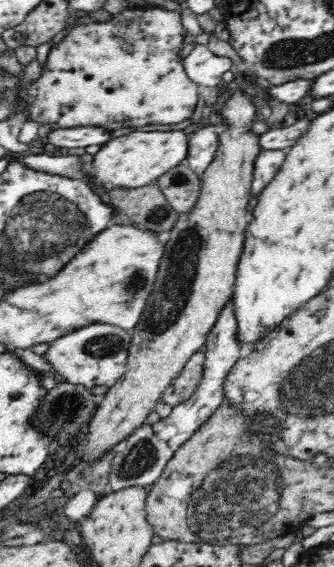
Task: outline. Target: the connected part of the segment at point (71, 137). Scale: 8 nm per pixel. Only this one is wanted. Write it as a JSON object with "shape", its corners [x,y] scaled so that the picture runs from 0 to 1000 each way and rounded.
{"shape":[[[219,224],[204,228],[171,228],[156,238],[144,240],[147,250],[171,257],[177,263],[189,265],[207,261],[254,261],[278,254],[278,257],[305,257],[320,254],[332,247],[332,233],[302,226],[302,224]]]}

